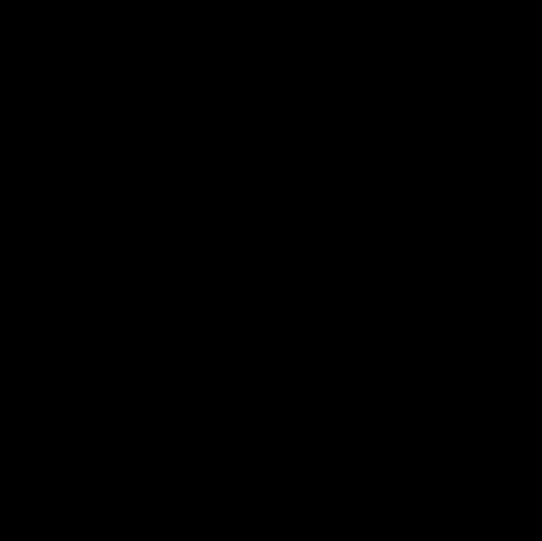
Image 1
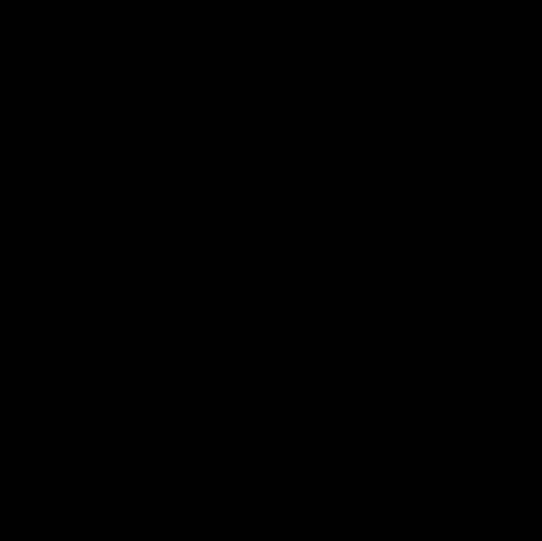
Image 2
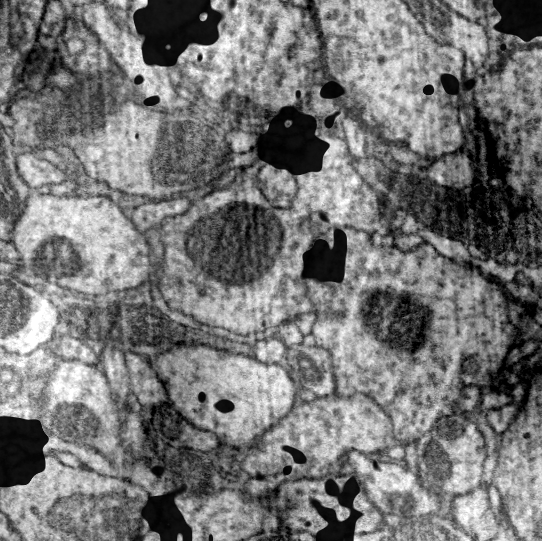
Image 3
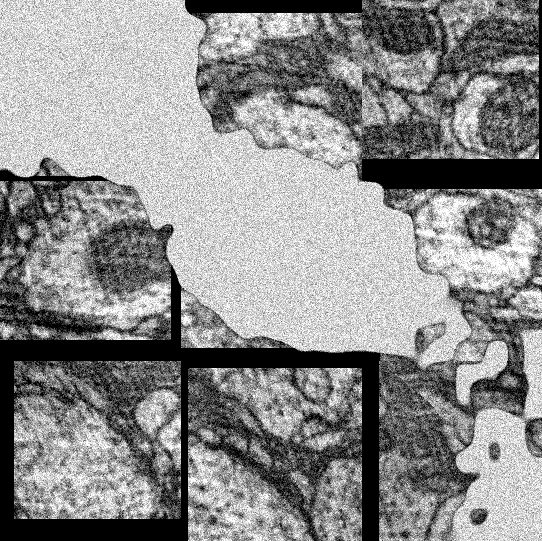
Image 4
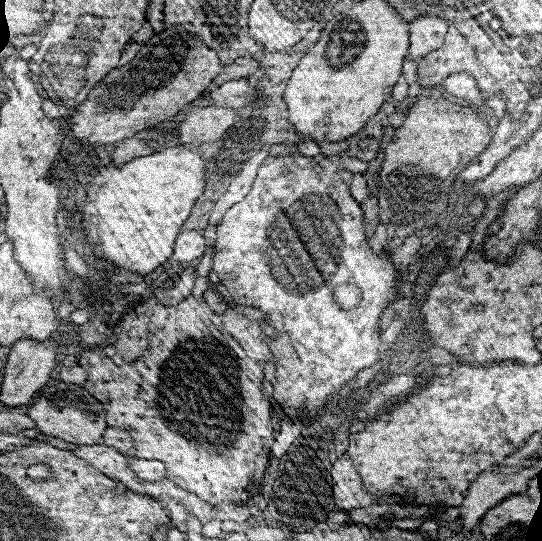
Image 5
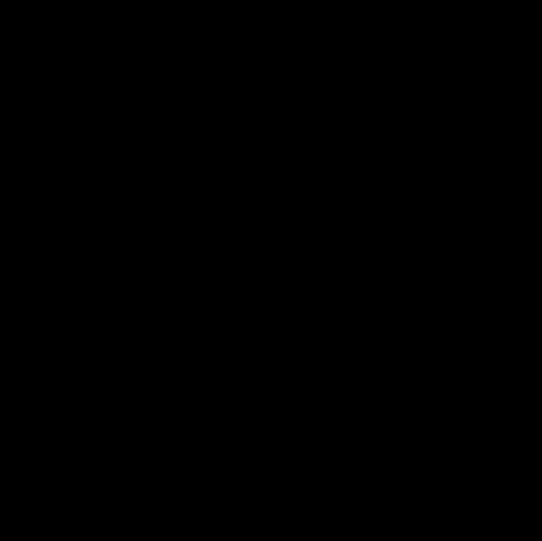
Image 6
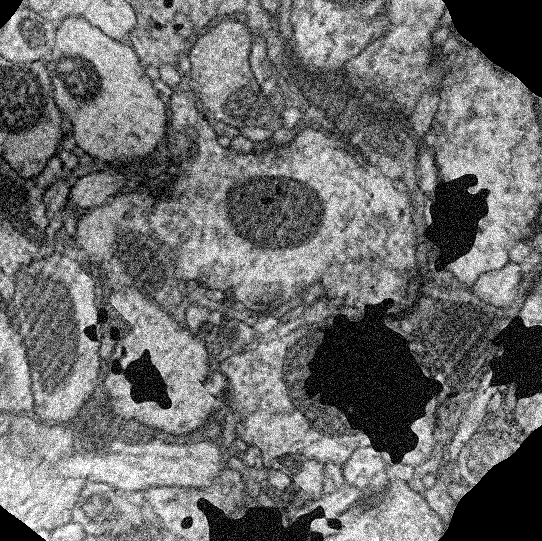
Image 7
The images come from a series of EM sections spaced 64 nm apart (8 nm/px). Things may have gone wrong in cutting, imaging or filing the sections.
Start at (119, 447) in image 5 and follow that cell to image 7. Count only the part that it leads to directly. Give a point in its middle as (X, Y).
(333, 479)

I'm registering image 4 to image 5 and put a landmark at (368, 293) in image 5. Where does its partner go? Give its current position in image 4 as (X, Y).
(325, 399)

